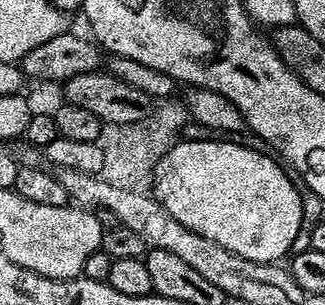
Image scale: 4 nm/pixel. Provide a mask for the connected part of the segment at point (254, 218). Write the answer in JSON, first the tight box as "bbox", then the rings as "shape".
{"bbox":[151,139,303,264],"shape":[[[182,139],[162,154],[153,171],[151,192],[165,207],[167,214],[171,214],[175,222],[183,222],[187,230],[195,230],[195,234],[203,234],[203,238],[219,242],[223,250],[231,250],[231,254],[239,254],[239,258],[272,264],[280,261],[280,256],[290,255],[292,243],[300,231],[303,206],[299,187],[293,184],[292,179],[294,177],[272,155],[264,152],[256,152],[231,141]]]}

